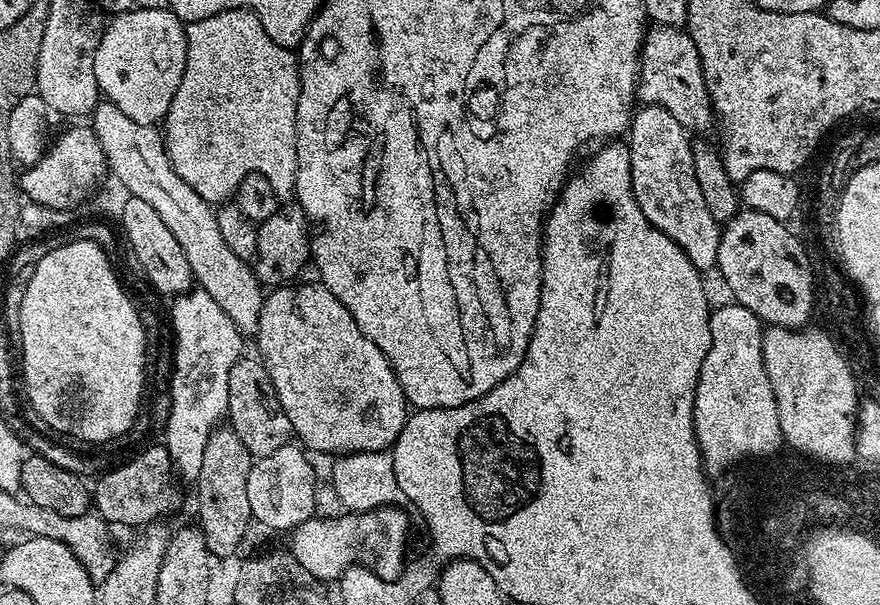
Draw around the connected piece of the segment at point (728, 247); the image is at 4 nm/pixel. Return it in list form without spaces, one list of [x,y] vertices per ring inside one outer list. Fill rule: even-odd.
[[[751,210],[737,212],[734,219],[723,225],[716,268],[725,286],[732,291],[731,299],[746,306],[746,310],[753,312],[765,325],[801,329],[811,321],[808,319],[812,316],[812,304],[817,303],[816,278],[803,239],[792,234],[785,221]]]

